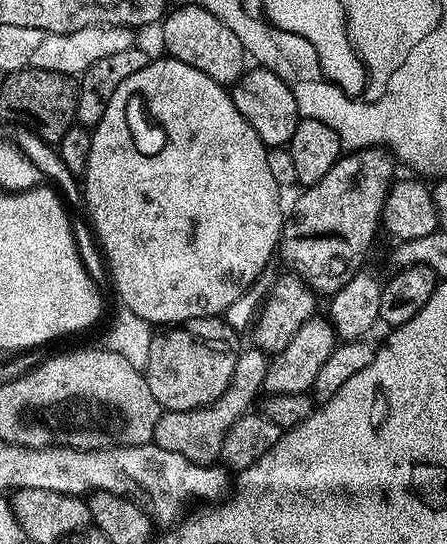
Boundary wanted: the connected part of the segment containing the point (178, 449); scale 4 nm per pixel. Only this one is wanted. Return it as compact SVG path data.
M254 345L248 346L248 351L240 350L239 360L227 388L207 406L188 411L163 411L156 421L153 442L161 449L169 449L169 453L181 453L181 457L185 457L190 463L214 464L219 459L223 438L233 421L248 414L250 407L247 406L255 394L263 391L268 362L268 356Z

